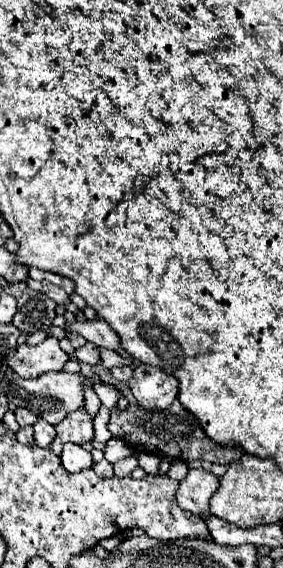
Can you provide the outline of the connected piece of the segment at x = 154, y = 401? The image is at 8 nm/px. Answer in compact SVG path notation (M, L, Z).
M137 364L135 374L129 380L129 388L139 406L147 410L163 410L175 400L179 382L175 376L165 374L161 368Z

